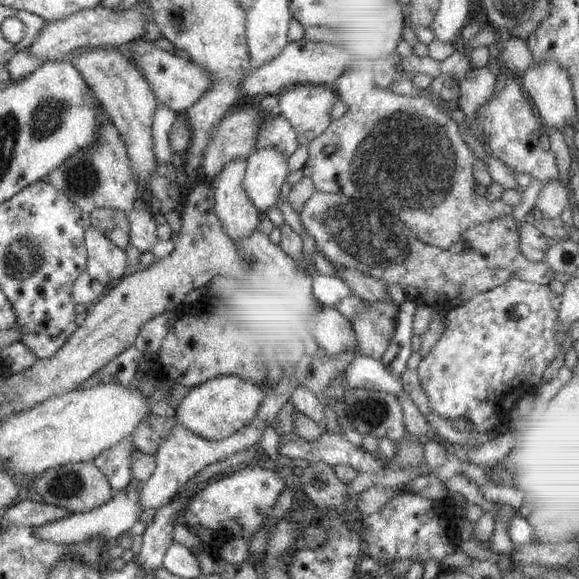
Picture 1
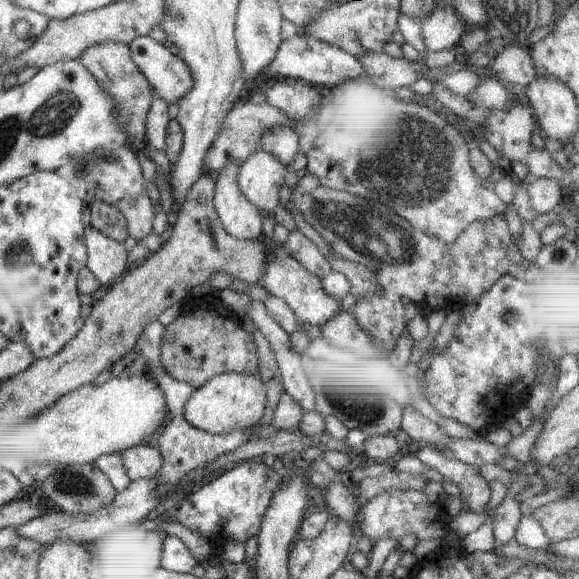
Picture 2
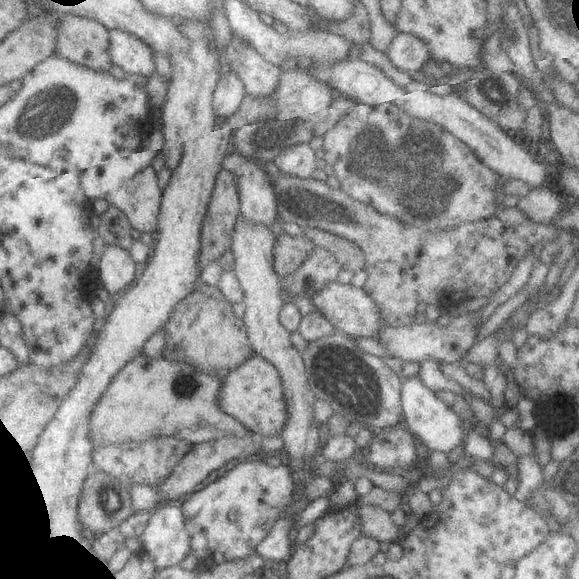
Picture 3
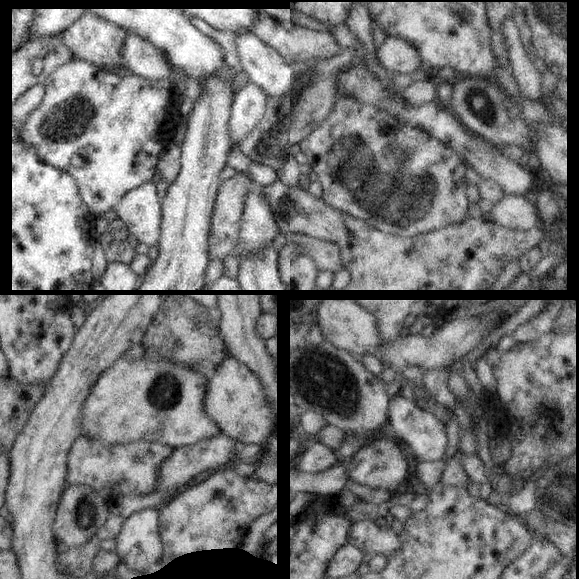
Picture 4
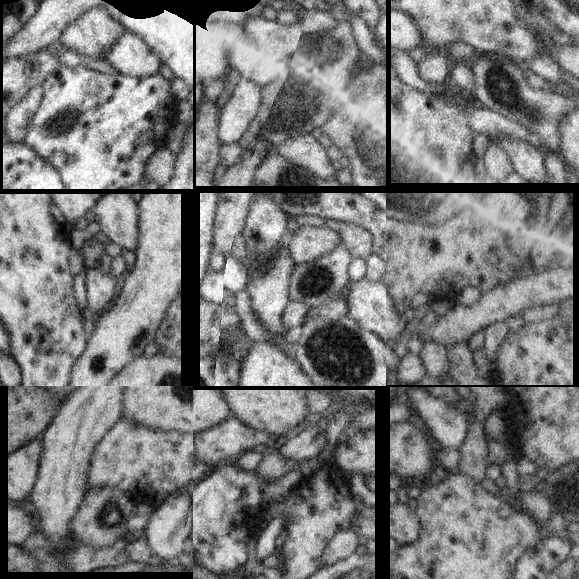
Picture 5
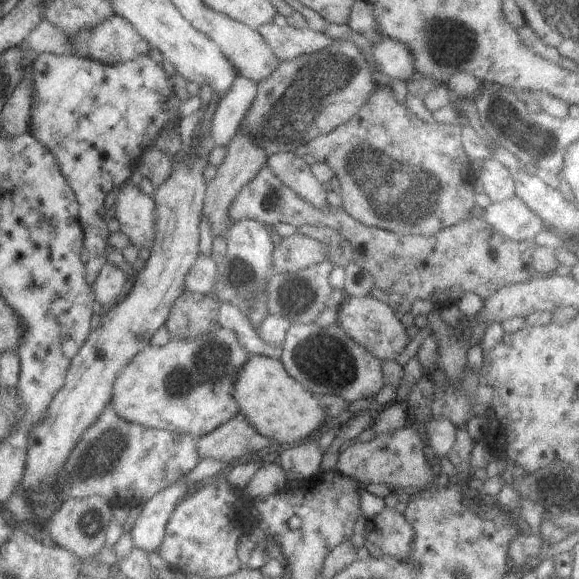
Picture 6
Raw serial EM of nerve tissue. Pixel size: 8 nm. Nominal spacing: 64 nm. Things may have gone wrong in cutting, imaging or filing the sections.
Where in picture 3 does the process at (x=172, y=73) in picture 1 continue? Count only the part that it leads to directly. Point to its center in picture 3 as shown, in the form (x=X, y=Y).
(x=131, y=55)

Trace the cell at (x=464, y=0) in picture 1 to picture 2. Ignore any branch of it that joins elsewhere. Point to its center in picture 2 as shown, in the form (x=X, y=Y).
(x=441, y=30)

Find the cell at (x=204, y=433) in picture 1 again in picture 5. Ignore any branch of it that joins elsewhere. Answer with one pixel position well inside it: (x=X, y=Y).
(x=259, y=394)

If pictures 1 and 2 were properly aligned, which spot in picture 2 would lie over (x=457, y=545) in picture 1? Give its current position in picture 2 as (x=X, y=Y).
(x=453, y=538)

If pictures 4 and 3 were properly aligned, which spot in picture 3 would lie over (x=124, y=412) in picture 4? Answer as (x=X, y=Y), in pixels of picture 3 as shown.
(x=147, y=405)

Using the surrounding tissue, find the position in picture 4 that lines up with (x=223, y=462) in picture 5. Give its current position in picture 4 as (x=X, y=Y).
(x=208, y=473)

